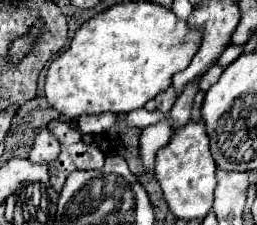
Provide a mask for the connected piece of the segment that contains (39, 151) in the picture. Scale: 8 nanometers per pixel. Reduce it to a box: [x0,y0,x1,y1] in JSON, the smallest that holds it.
[29,129,59,163]

